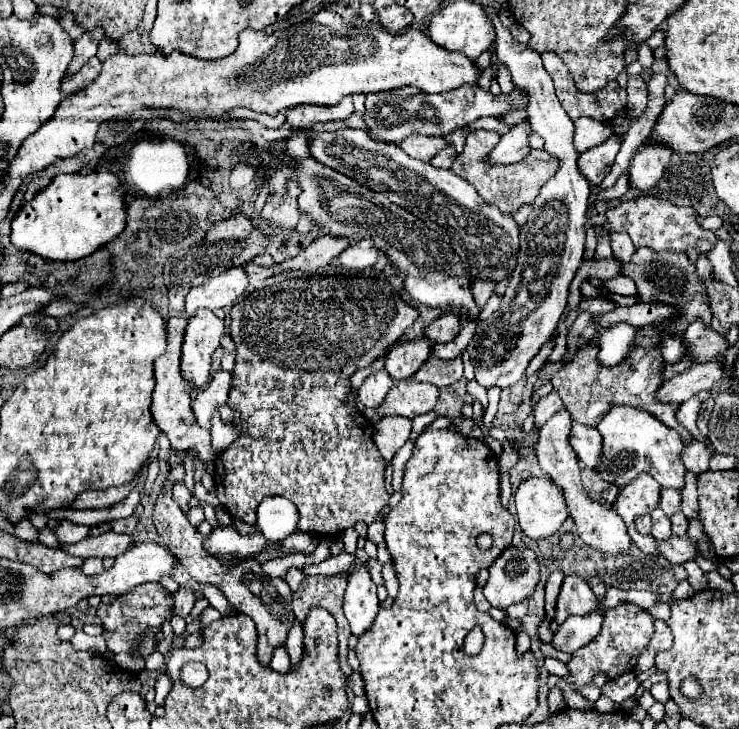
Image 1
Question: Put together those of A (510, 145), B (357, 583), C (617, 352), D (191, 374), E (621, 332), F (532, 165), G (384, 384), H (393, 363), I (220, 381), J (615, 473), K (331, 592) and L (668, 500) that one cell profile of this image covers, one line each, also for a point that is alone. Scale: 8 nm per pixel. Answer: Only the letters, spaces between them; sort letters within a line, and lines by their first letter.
A
B
C E
D
F
G
H
I
J
K
L

